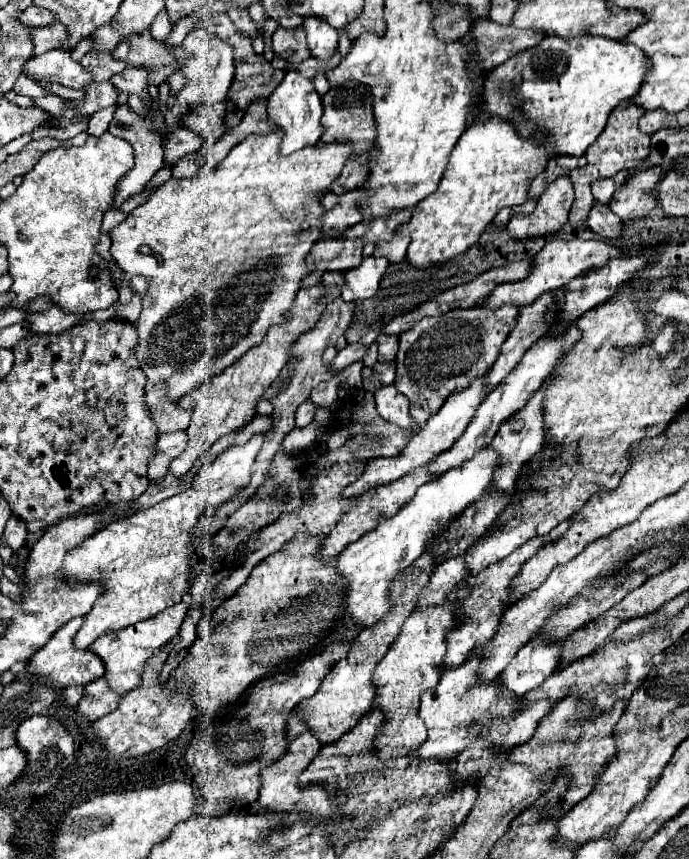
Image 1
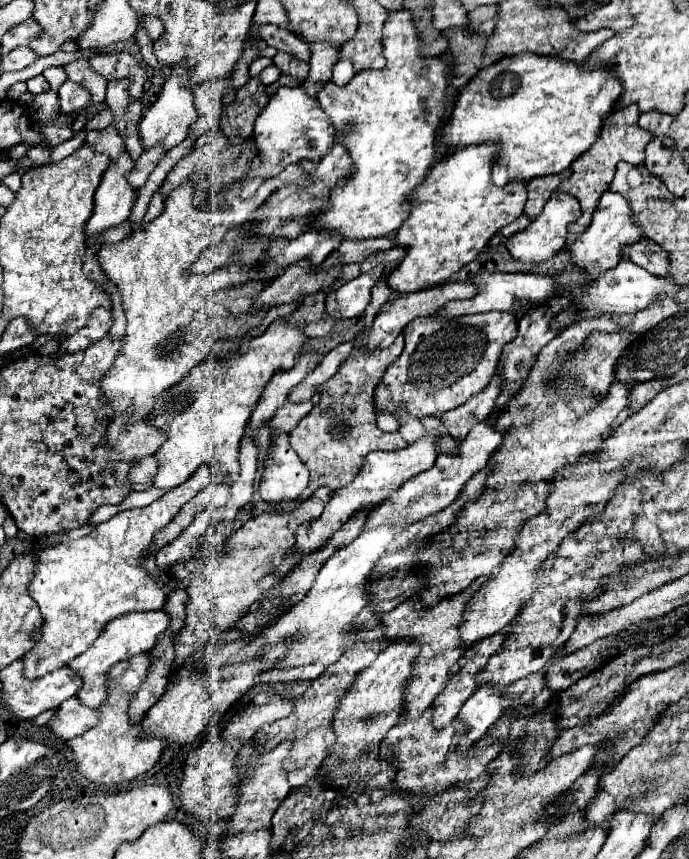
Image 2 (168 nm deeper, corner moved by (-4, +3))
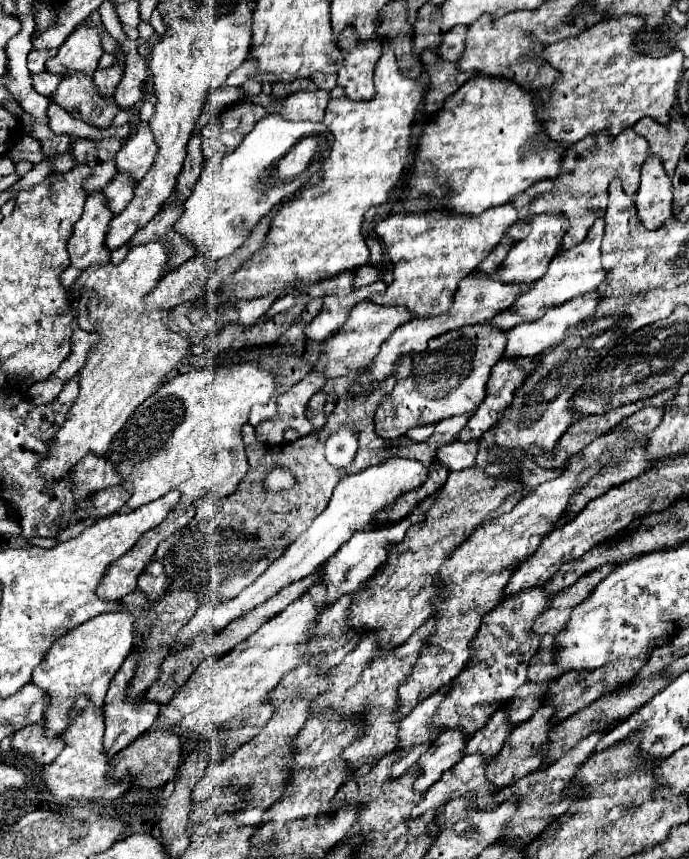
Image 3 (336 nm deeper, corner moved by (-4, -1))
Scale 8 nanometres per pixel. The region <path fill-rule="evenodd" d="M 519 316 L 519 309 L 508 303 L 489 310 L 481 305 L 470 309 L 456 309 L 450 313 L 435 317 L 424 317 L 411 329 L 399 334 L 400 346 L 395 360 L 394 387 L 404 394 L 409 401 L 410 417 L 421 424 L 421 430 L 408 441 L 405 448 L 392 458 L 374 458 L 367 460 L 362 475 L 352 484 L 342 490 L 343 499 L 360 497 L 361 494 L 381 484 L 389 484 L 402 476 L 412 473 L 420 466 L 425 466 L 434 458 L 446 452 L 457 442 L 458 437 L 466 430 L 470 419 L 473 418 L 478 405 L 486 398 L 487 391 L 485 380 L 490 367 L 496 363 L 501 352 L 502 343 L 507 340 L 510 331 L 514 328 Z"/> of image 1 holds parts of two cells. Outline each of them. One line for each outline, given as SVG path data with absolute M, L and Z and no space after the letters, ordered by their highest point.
M510 303L497 310L479 305L440 316L424 317L414 327L399 334L393 385L407 397L410 417L423 427L451 394L467 390L475 378L487 375L518 316L519 309Z
M487 375L481 378L475 378L467 390L451 394L451 396L444 401L438 413L430 417L418 433L412 435L408 444L406 444L405 448L401 450L397 456L367 460L362 475L342 490L341 497L343 499L360 497L361 494L364 494L364 492L370 490L370 488L394 482L394 480L398 480L398 478L412 473L413 470L420 466L427 465L433 461L434 458L442 454L442 452L449 450L454 445L454 442L457 442L458 437L463 434L463 431L466 430L478 405L481 404L484 398L486 398L486 395L488 395L489 391L487 391L485 385L486 377Z

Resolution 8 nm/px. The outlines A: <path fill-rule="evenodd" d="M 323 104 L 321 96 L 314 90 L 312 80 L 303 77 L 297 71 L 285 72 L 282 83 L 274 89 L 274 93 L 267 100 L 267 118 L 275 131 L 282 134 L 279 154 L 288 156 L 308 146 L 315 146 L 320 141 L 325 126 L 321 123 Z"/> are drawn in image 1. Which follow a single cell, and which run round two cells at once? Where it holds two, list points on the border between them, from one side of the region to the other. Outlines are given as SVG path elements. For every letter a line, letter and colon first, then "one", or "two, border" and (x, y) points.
A: one

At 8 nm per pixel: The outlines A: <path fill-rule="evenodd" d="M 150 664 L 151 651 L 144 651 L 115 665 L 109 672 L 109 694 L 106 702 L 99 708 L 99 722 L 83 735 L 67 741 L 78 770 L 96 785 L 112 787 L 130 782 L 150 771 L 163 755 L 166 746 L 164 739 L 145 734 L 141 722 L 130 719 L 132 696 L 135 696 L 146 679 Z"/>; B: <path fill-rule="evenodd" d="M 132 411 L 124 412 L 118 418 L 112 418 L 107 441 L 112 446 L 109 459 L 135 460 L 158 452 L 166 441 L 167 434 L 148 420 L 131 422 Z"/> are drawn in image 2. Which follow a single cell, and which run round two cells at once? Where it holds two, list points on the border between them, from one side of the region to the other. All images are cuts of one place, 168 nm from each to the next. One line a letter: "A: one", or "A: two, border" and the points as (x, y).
A: one
B: one

